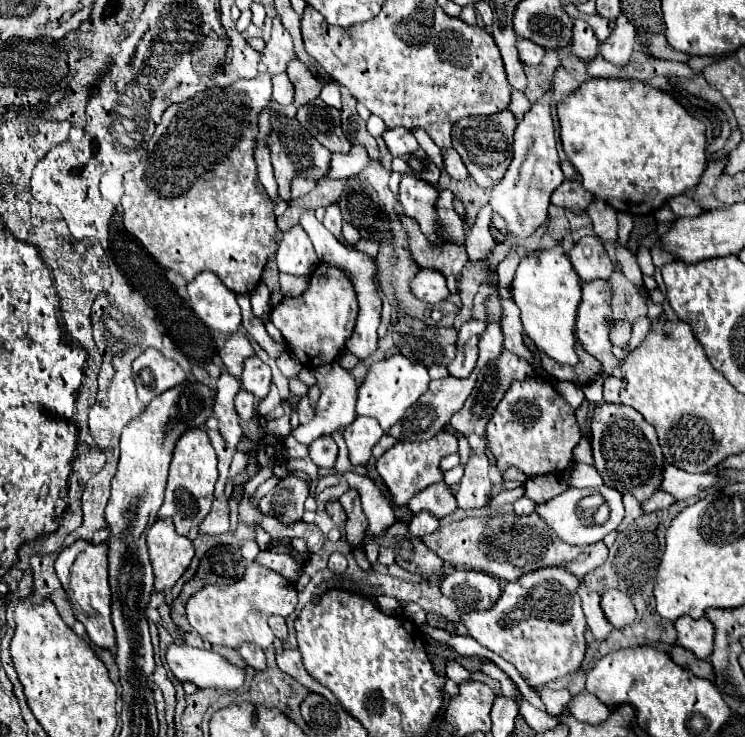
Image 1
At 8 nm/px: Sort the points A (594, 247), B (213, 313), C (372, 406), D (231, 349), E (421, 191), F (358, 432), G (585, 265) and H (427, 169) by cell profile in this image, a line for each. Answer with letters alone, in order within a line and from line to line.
A G
B
C
D
E
F
H

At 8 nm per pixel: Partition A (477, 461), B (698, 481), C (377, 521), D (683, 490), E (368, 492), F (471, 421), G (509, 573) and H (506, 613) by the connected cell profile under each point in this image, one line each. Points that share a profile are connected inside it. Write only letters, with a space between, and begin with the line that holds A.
A
B D
C E
F
G
H

